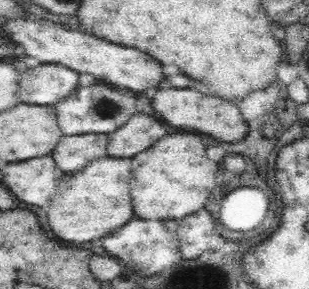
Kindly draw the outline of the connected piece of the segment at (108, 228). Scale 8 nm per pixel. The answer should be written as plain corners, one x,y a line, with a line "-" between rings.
98,158
93,162
89,162
83,170
65,176
63,182
59,184
59,188
55,190
53,198
51,198
51,206
49,206
49,224
53,228
53,232
67,242
89,242
93,238
103,238
107,234
111,234
115,228
127,224
133,218
133,206
131,206
131,198
129,198
129,180
131,176
131,160
123,160
123,158

